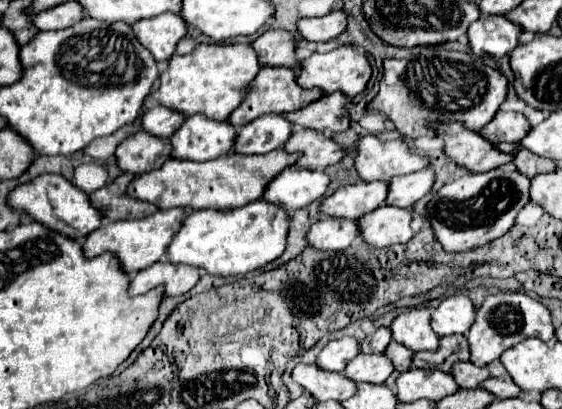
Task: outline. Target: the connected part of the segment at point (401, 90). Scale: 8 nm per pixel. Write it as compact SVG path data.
M416 46L412 48L412 58L406 58L406 60L396 60L396 58L390 58L390 60L384 60L384 78L380 80L380 92L378 96L370 102L370 108L374 110L380 110L384 112L394 124L396 124L396 130L402 134L404 137L410 137L413 139L424 136L427 132L419 132L419 120L430 120L430 122L462 122L466 124L466 128L470 130L482 130L498 112L500 104L506 100L506 94L508 94L508 80L504 74L500 74L496 68L490 68L486 66L480 58L476 58L474 54L470 52L452 52L452 50L444 50L444 48L434 48L434 46Z

